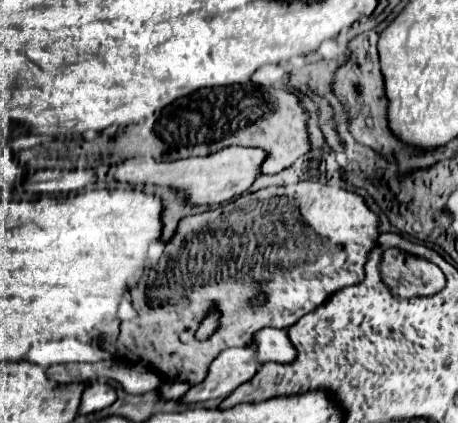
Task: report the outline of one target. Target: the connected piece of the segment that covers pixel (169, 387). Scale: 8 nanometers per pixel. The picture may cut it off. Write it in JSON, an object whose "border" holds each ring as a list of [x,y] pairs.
{"border":[[[166,382],[159,391],[165,399],[179,399],[191,387],[192,385],[188,382]]]}

